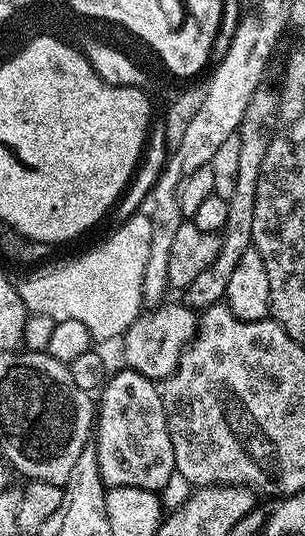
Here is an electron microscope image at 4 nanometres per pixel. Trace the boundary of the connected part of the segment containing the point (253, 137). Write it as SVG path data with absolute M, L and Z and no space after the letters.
M262 84L255 88L251 100L247 103L247 112L243 112L241 129L237 131L241 155L239 155L239 177L235 184L235 192L231 192L227 204L227 224L221 239L221 251L211 268L203 268L195 280L191 280L189 287L183 291L184 305L200 312L208 306L216 306L222 301L227 292L227 283L243 252L247 252L253 245L251 227L255 224L255 192L259 188L259 172L263 168L263 156L267 156L267 148L273 139L273 132L277 125L277 113L281 103L281 91L276 85Z

